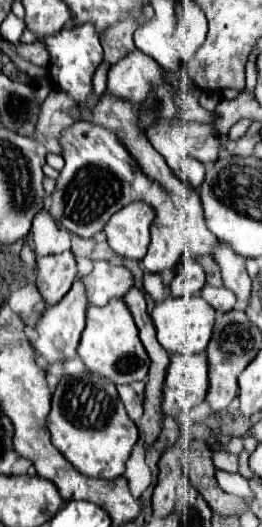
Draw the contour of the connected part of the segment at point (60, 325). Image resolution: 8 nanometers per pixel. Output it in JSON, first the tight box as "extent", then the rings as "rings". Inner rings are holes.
{"extent":[32,280,86,364],"rings":[[[80,280],[74,282],[74,286],[70,288],[70,292],[54,306],[48,306],[44,310],[44,314],[40,316],[38,324],[36,324],[36,334],[38,338],[32,340],[32,348],[34,352],[46,362],[46,364],[54,364],[54,362],[64,362],[76,356],[76,348],[80,342],[80,334],[84,330],[84,318],[86,318],[86,290],[82,286]]]}

